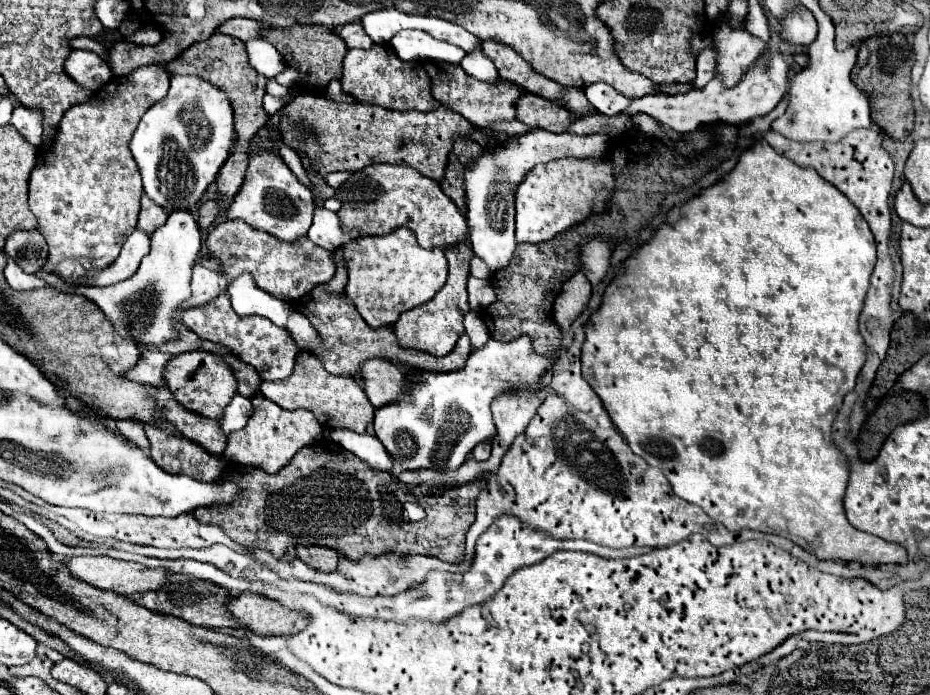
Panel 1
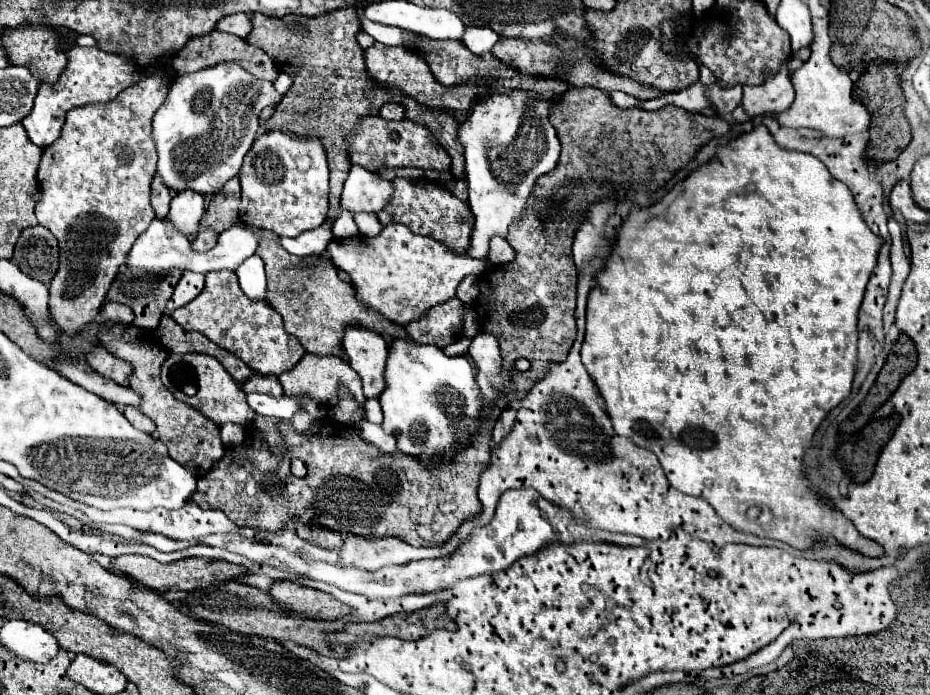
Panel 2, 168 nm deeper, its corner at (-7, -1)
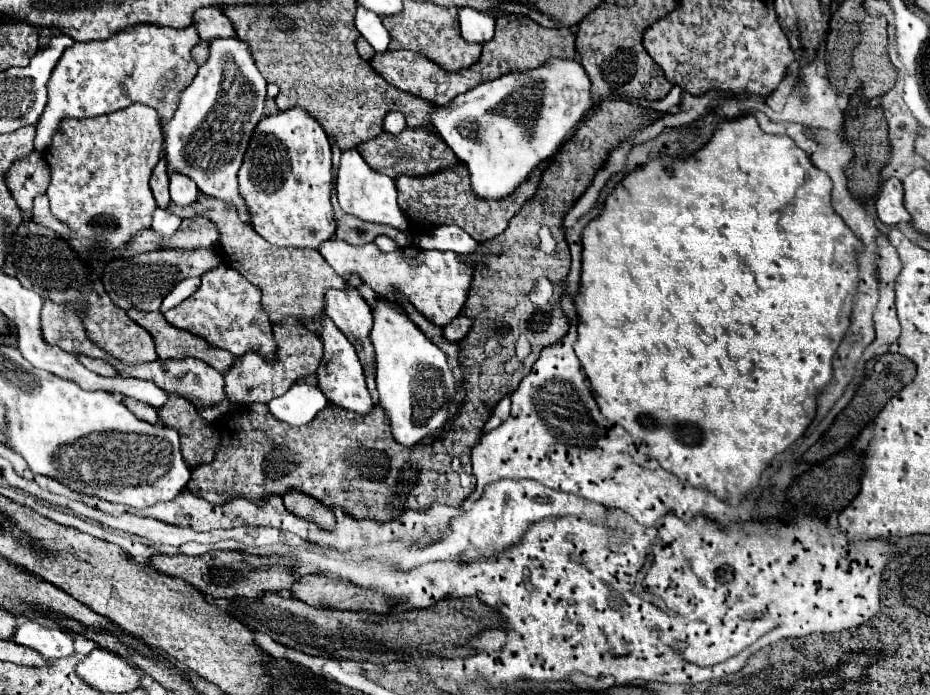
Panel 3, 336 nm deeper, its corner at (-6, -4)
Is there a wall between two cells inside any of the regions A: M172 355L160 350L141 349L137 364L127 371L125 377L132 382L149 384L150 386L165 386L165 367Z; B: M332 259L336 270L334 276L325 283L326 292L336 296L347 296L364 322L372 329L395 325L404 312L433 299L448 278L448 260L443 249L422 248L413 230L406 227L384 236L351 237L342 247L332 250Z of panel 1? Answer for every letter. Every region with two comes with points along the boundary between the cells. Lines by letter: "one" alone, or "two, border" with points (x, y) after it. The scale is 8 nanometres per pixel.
A: one
B: two, border (342, 247), (342, 256), (347, 270), (344, 294)

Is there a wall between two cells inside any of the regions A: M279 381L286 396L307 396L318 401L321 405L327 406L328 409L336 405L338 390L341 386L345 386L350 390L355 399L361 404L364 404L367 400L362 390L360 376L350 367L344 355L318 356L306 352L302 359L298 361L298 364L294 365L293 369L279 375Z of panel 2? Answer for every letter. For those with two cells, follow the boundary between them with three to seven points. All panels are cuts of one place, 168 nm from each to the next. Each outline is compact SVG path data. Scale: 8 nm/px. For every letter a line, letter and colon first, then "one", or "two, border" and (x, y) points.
A: one

